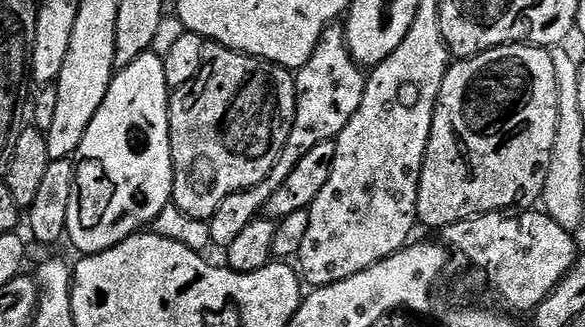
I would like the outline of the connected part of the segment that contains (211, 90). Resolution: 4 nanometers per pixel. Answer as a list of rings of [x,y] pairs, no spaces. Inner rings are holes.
[[[206,42],[203,49],[201,71],[194,77],[192,83],[187,83],[181,88],[174,90],[169,97],[169,136],[171,137],[171,157],[173,158],[173,198],[172,206],[183,209],[187,217],[209,220],[231,197],[231,193],[239,193],[259,185],[275,169],[275,161],[283,153],[287,145],[287,137],[291,137],[291,125],[295,121],[295,109],[297,108],[297,85],[292,70],[281,67],[278,63],[269,63],[266,59],[256,59],[253,55],[244,55],[242,51],[232,51],[229,47],[222,47],[220,43]]]

